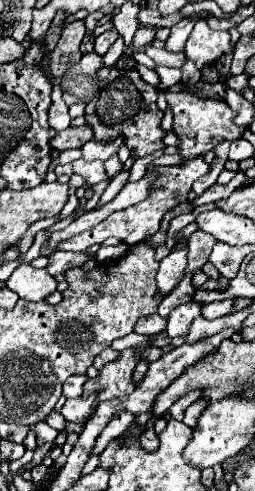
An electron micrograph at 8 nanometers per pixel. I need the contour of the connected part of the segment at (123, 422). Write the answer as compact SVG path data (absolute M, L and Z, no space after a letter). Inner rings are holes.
M129 413L117 415L117 419L113 419L113 423L109 423L109 427L101 433L101 439L97 439L97 447L95 447L93 453L101 453L101 451L107 447L109 441L113 441L113 439L119 437L119 435L123 435L123 431L131 425L133 419L135 419L135 417L129 415Z

